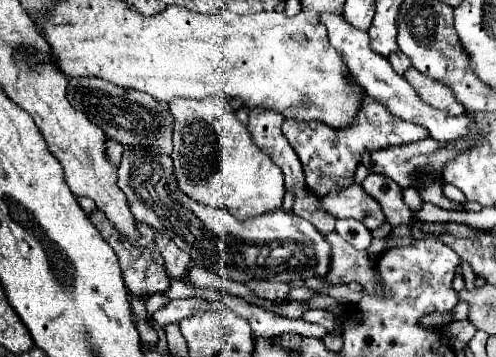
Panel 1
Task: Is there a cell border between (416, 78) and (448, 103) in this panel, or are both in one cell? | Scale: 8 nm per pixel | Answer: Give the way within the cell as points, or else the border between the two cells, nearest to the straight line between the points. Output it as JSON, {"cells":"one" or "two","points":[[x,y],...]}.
{"cells":"one","points":[[433,92]]}

